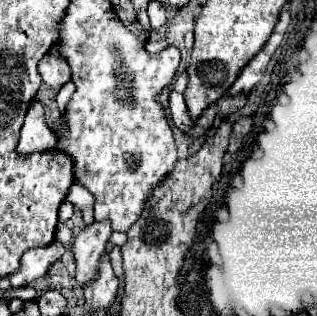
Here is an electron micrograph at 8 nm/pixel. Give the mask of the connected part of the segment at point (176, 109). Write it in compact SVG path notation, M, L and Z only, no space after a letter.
M171 91L171 117L173 117L173 123L185 133L189 135L189 131L193 129L193 119L189 117L189 111L185 107L185 101L183 101L183 95L179 95L177 91Z

